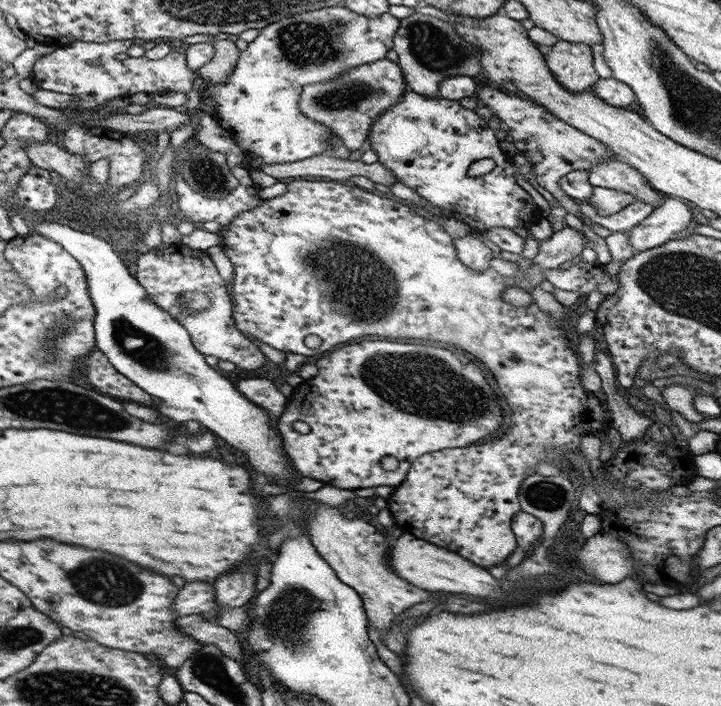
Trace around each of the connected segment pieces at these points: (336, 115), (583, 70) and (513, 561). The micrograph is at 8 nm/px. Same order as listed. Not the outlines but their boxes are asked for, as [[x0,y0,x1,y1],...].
[[297,58,407,151],[544,39,599,92],[489,511,543,578]]

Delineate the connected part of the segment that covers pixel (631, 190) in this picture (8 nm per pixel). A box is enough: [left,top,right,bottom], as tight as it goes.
[587,159,665,208]

